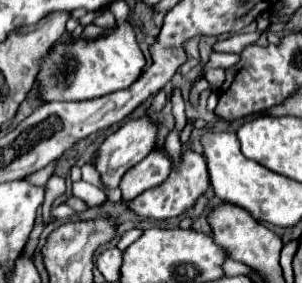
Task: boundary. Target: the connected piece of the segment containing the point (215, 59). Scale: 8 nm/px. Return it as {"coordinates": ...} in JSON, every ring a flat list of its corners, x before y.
{"coordinates":[[212,52,208,63,203,68,203,73,197,78,196,82,202,79,208,69,211,68,224,68,227,69,232,65,238,63,240,54,237,53,218,53]]}

